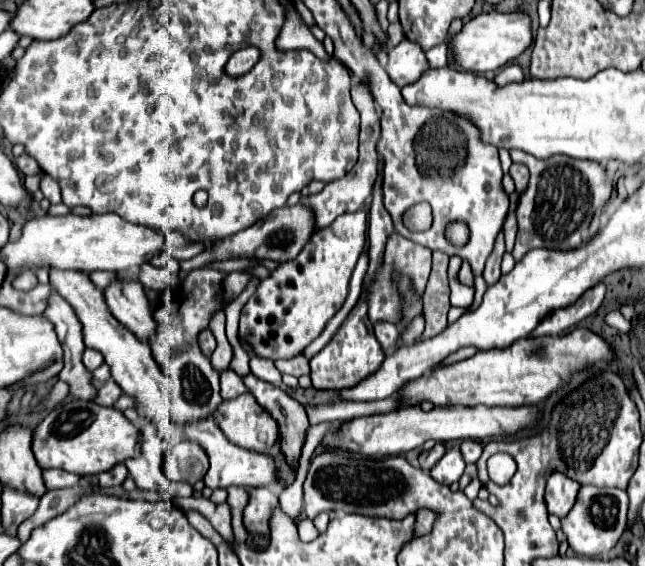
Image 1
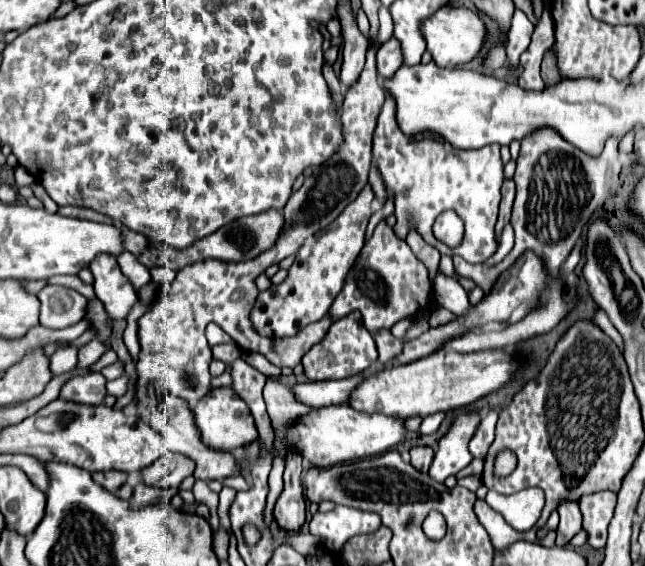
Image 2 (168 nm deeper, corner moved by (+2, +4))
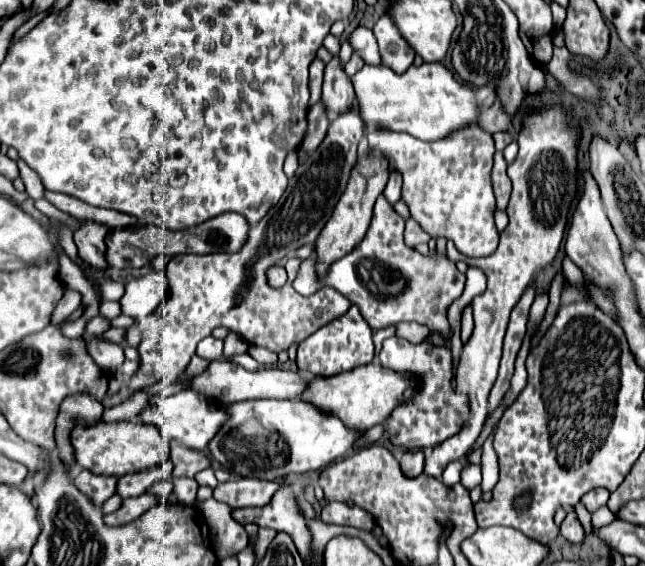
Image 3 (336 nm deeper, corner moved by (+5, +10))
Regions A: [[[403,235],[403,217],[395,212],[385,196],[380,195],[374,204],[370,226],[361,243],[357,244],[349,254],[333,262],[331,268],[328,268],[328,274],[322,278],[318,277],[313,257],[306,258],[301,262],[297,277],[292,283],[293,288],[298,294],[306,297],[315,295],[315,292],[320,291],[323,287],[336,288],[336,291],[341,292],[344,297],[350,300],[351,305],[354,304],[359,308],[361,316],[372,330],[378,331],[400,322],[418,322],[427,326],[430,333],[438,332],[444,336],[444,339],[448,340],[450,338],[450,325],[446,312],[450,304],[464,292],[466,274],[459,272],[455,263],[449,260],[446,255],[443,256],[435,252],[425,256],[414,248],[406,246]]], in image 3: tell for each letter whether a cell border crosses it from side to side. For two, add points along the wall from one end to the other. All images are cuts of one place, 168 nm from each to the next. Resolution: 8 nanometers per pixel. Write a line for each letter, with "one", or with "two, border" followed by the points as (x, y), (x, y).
A: one

